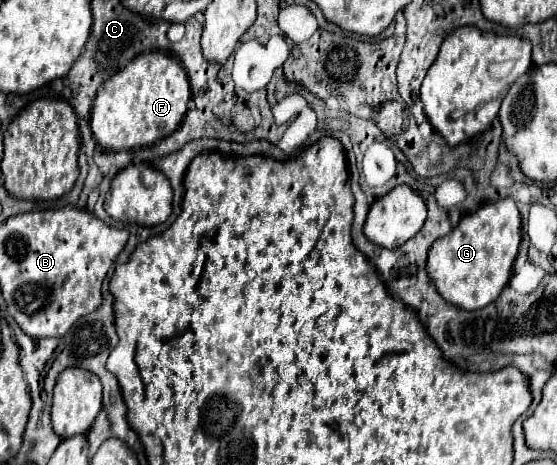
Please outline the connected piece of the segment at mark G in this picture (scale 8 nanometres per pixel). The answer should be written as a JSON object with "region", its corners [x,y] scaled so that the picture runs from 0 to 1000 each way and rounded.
{"region":[[[898,426],[890,434],[876,434],[862,443],[855,456],[837,460],[804,508],[794,508],[790,516],[776,525],[768,542],[768,594],[776,611],[783,615],[786,632],[808,654],[833,662],[833,667],[869,662],[873,654],[890,645],[890,637],[898,637],[898,628],[912,611],[934,516],[937,516],[937,482],[934,482],[926,434],[919,426]]]}

